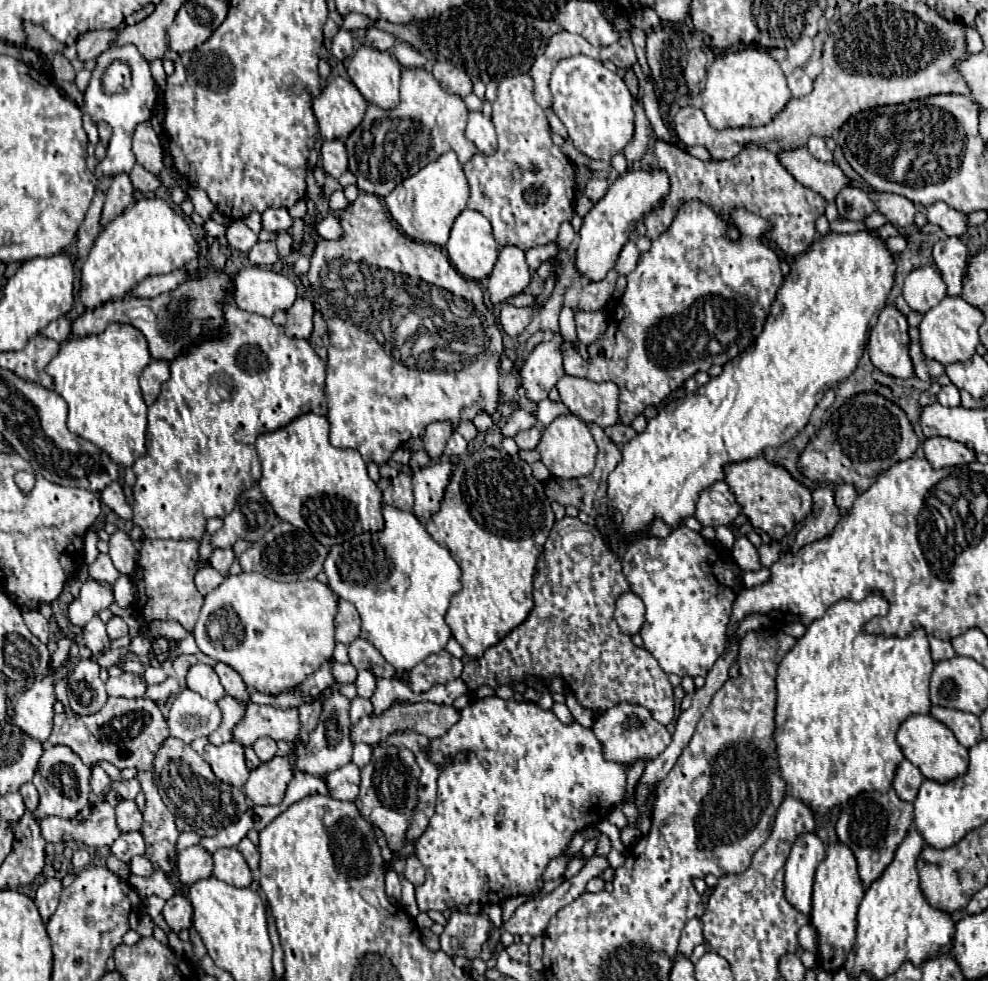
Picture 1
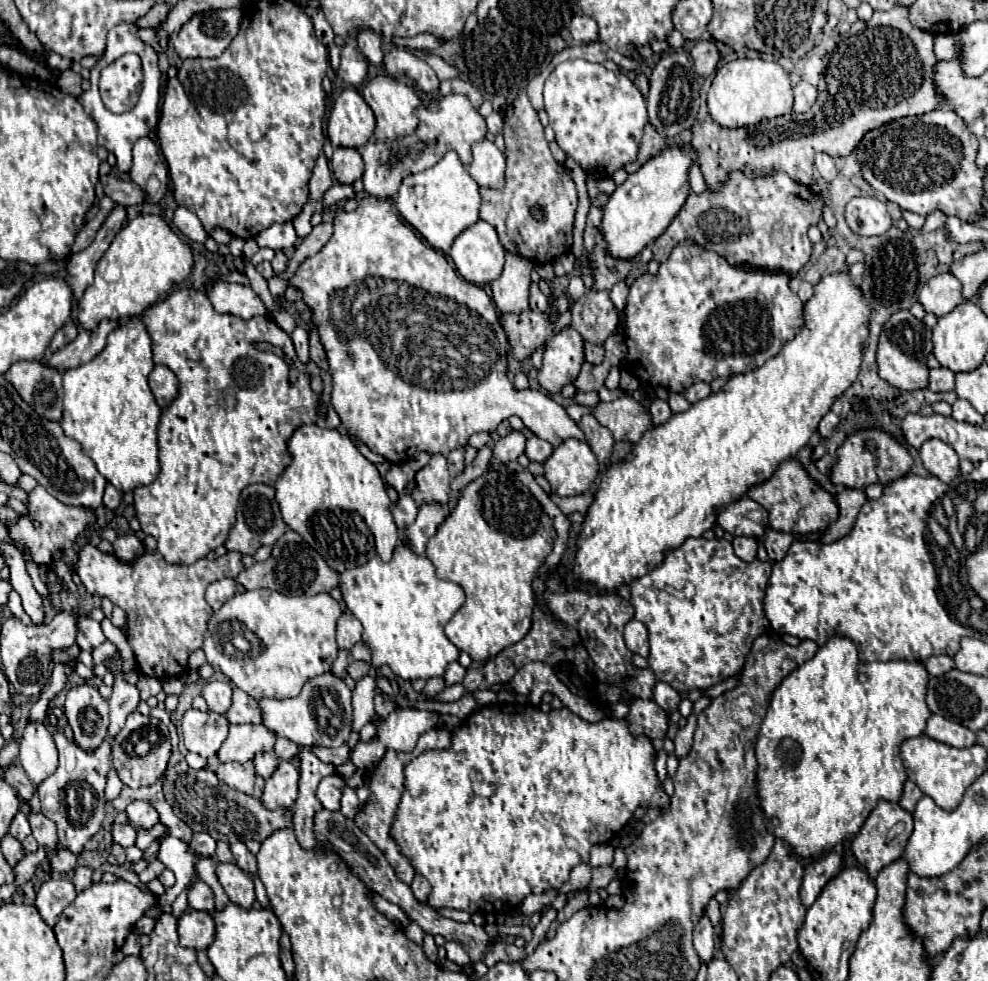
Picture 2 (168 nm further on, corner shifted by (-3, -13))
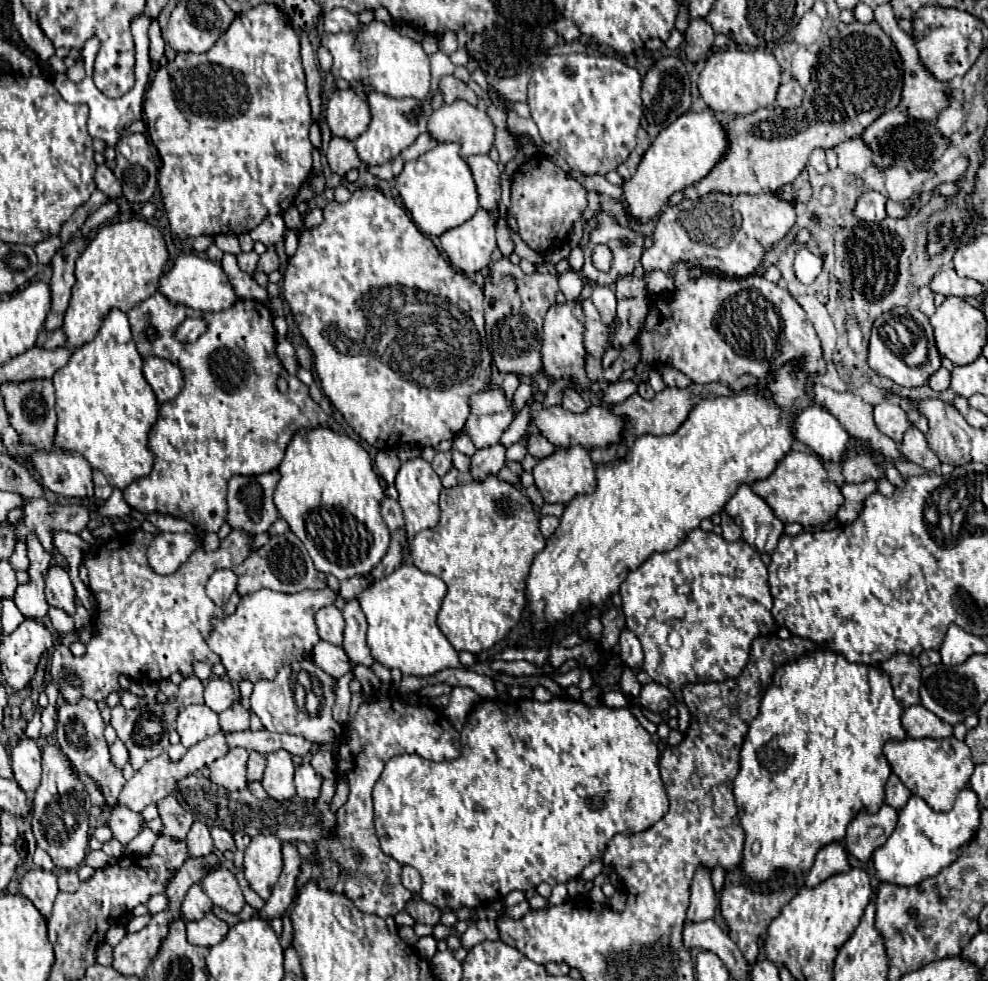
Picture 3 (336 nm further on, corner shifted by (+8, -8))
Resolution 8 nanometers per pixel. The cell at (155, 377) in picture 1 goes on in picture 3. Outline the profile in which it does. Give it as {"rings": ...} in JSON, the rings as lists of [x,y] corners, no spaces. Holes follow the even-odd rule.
{"rings":[[[157,356],[145,358],[143,374],[145,374],[145,380],[149,382],[149,386],[153,388],[159,404],[173,400],[183,388],[181,370],[163,358],[157,358]]]}

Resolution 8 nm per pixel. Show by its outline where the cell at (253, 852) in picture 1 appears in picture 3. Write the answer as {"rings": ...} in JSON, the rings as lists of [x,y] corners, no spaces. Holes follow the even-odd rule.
{"rings":[[[211,828],[211,836],[213,836],[213,844],[215,844],[217,850],[235,852],[235,842],[233,842],[233,834],[231,832],[221,830],[221,828]]]}

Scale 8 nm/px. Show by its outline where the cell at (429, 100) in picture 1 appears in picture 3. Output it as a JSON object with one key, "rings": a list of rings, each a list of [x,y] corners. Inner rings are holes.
{"rings":[[[455,100],[453,104],[443,104],[433,110],[427,132],[439,144],[457,142],[461,146],[461,156],[487,154],[493,146],[493,124],[489,116],[465,100]]]}

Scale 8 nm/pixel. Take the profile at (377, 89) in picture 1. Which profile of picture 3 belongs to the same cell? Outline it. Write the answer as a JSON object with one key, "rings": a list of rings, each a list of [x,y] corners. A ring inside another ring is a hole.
{"rings":[[[431,84],[429,98],[421,100],[421,102],[411,100],[411,98],[409,100],[395,100],[395,98],[389,98],[387,94],[377,92],[377,90],[369,90],[367,92],[367,102],[369,102],[369,110],[371,110],[371,124],[355,140],[355,148],[357,148],[359,158],[369,166],[385,164],[385,162],[391,162],[403,148],[413,144],[415,138],[425,132],[429,114],[433,112],[431,100],[433,100],[435,94],[437,94],[437,84]]]}

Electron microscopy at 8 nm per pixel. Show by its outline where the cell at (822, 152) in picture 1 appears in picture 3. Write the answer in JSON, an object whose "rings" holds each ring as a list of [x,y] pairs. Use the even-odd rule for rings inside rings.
{"rings":[[[821,148],[813,150],[813,154],[811,154],[809,162],[811,162],[811,166],[813,166],[813,168],[815,168],[815,170],[817,170],[819,174],[827,172],[827,162],[825,162],[825,150],[821,150]]]}

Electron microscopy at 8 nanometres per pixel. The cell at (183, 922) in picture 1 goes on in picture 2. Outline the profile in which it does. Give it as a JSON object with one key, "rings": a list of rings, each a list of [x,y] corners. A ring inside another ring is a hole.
{"rings":[[[192,911],[184,913],[178,919],[178,933],[180,933],[180,943],[184,947],[208,949],[216,935],[216,925],[208,913]]]}

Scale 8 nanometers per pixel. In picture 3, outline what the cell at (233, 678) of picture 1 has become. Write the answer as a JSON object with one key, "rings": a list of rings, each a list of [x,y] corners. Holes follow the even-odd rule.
{"rings":[[[237,700],[237,702],[233,702],[231,708],[227,708],[219,714],[219,724],[221,724],[221,730],[225,730],[225,732],[247,730],[249,728],[249,712]]]}

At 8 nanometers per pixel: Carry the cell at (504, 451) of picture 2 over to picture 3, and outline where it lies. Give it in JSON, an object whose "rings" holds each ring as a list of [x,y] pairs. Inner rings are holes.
{"rings":[[[493,444],[489,448],[477,450],[471,456],[471,476],[477,478],[487,478],[491,474],[497,474],[505,466],[505,446]]]}

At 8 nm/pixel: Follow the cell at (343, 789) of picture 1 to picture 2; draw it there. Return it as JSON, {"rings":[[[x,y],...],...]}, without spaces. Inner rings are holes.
{"rings":[[[328,775],[318,783],[316,797],[322,803],[324,809],[338,811],[340,809],[340,793],[342,793],[344,781],[338,775]]]}

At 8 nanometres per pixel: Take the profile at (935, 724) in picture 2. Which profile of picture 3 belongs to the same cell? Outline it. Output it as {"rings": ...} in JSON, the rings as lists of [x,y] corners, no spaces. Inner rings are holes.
{"rings":[[[915,704],[903,712],[903,724],[907,736],[911,738],[949,738],[953,736],[953,726],[937,718],[925,706]]]}

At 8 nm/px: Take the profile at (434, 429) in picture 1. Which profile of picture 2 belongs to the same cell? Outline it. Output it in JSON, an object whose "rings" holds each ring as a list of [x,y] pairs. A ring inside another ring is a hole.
{"rings":[[[432,455],[430,463],[420,469],[414,477],[416,485],[412,489],[412,499],[418,505],[424,503],[448,503],[448,483],[450,483],[450,473],[446,467],[446,459],[442,455]]]}

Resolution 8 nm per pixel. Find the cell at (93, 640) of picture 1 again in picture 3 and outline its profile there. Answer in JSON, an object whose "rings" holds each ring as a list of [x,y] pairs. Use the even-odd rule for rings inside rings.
{"rings":[[[51,566],[45,574],[45,596],[47,604],[53,608],[63,610],[69,616],[75,616],[75,590],[69,580],[69,574],[59,568]]]}

